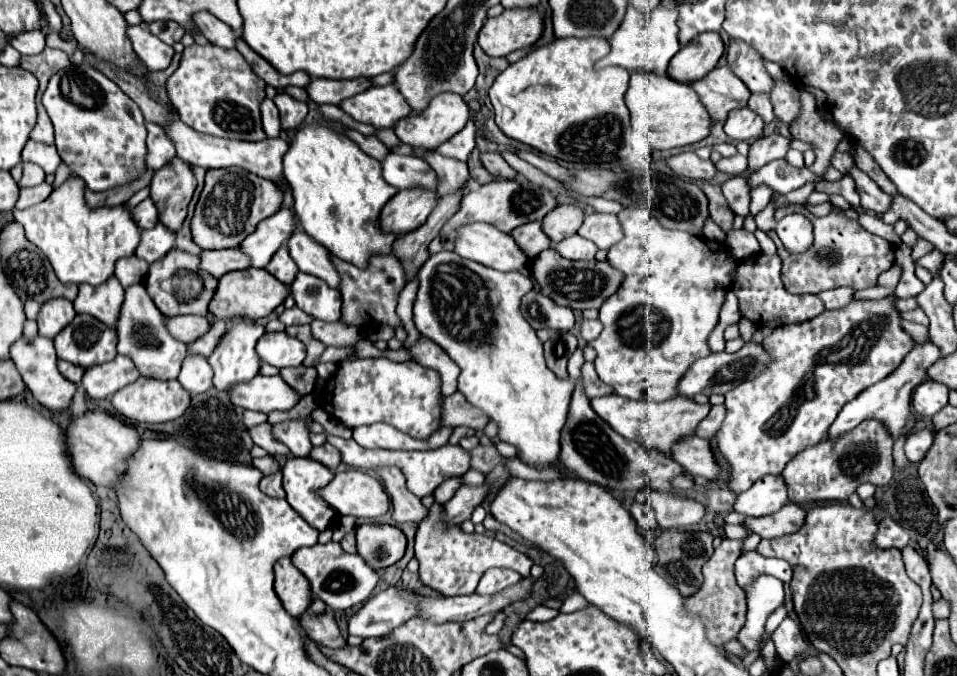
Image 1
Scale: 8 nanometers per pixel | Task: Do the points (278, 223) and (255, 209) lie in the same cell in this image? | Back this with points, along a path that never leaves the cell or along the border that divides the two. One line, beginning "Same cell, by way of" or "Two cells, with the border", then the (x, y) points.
Two cells, with the border (239, 247), (241, 242), (249, 234), (252, 234), (263, 220), (276, 214), (282, 207)

